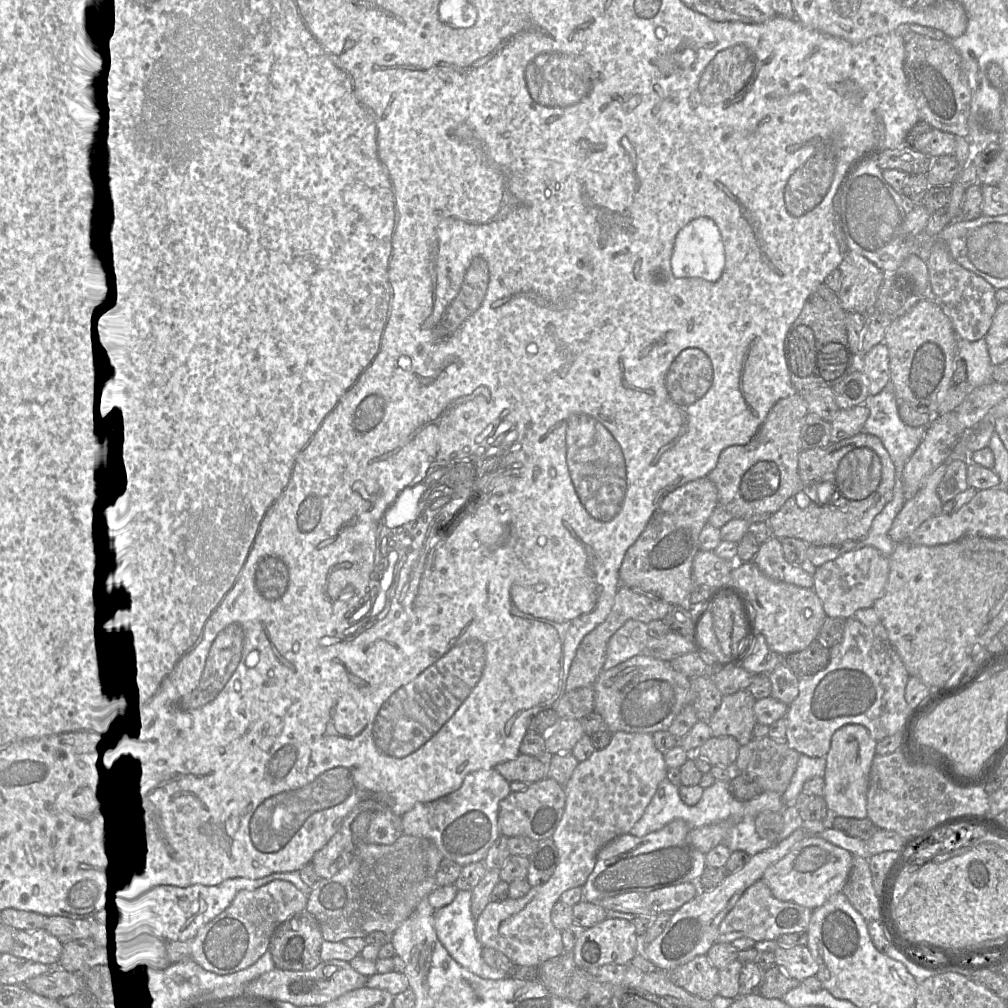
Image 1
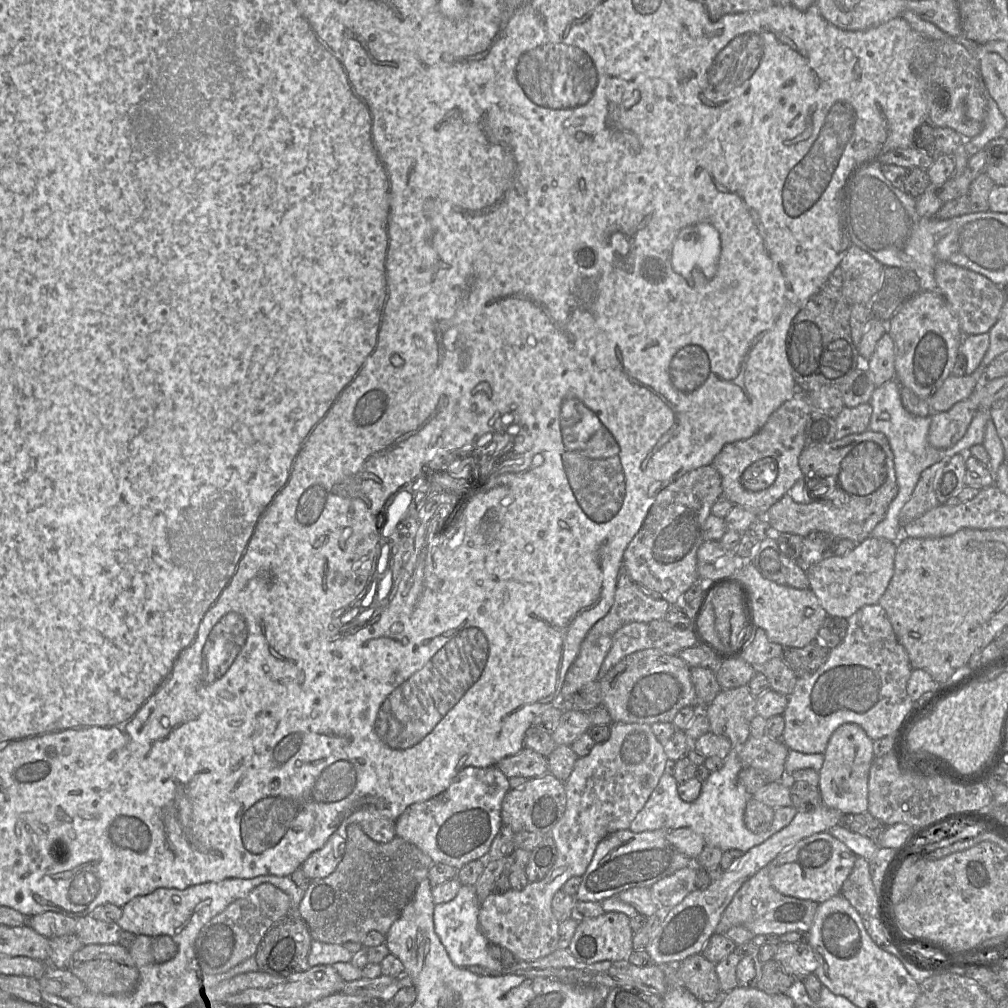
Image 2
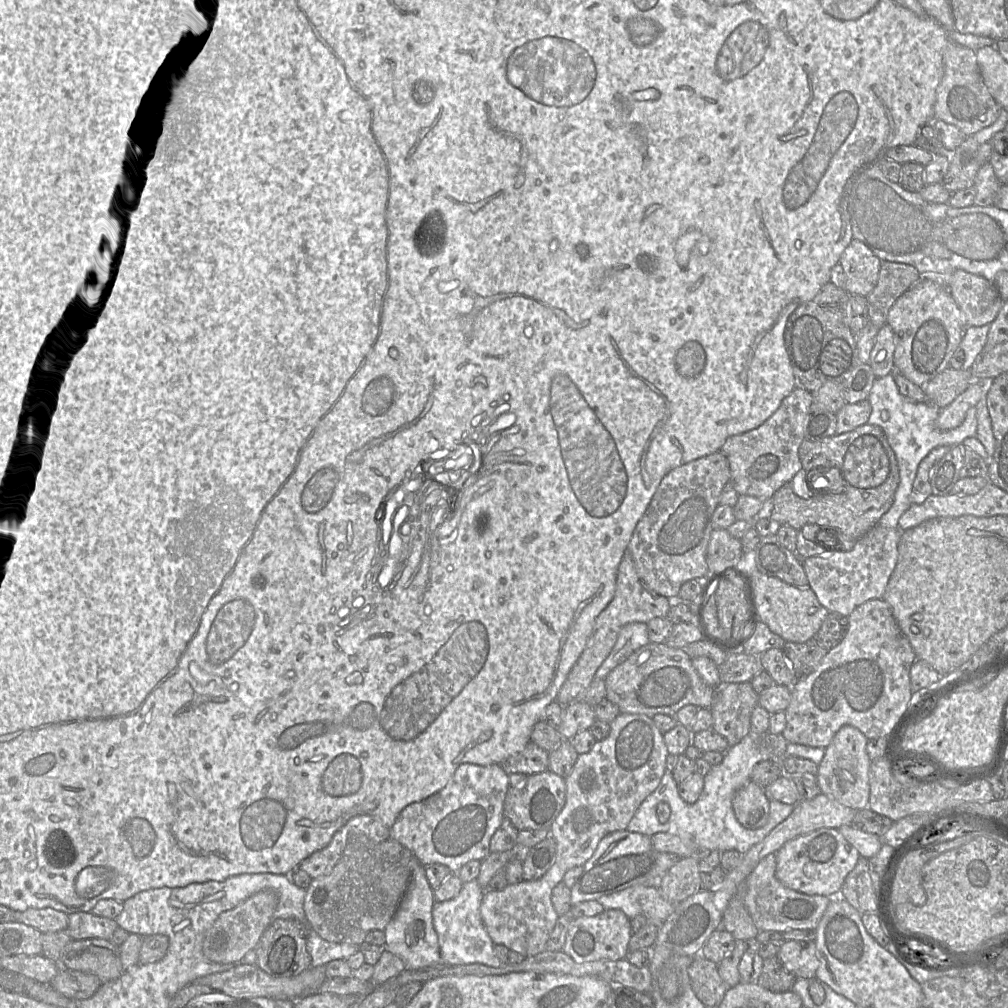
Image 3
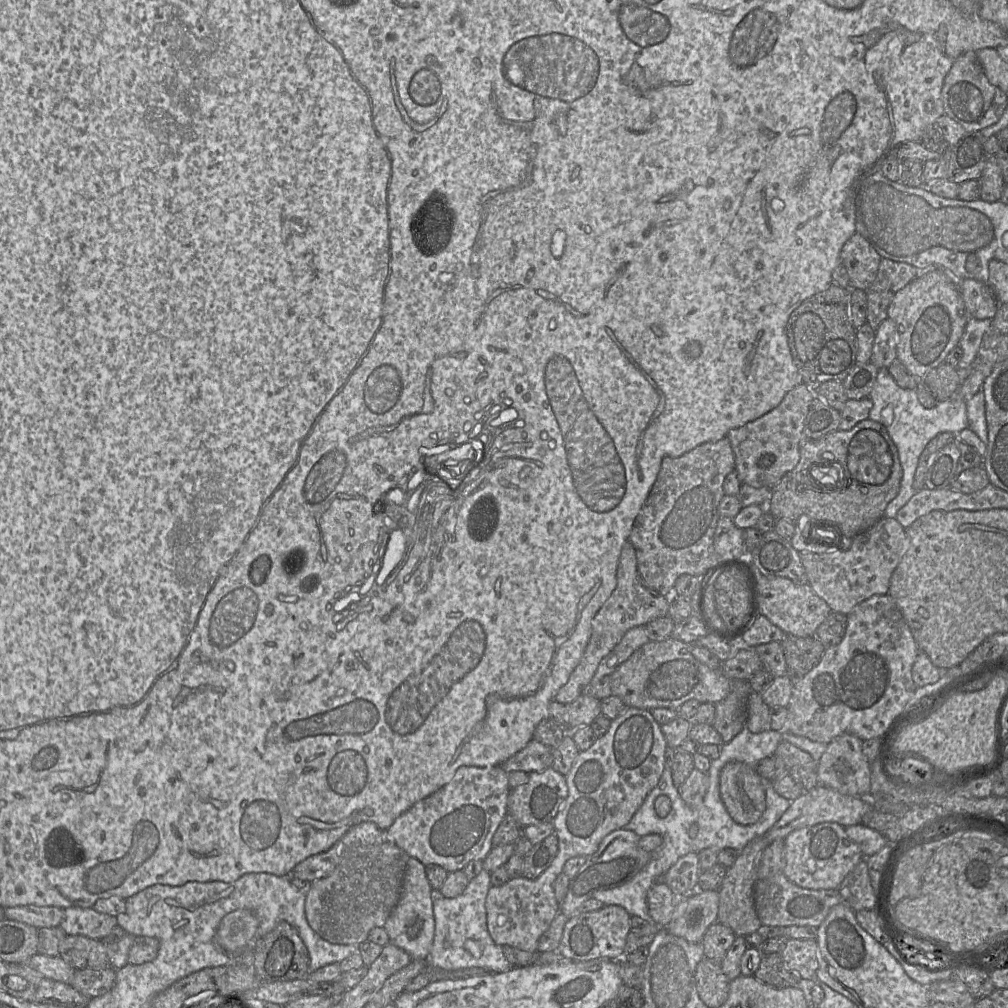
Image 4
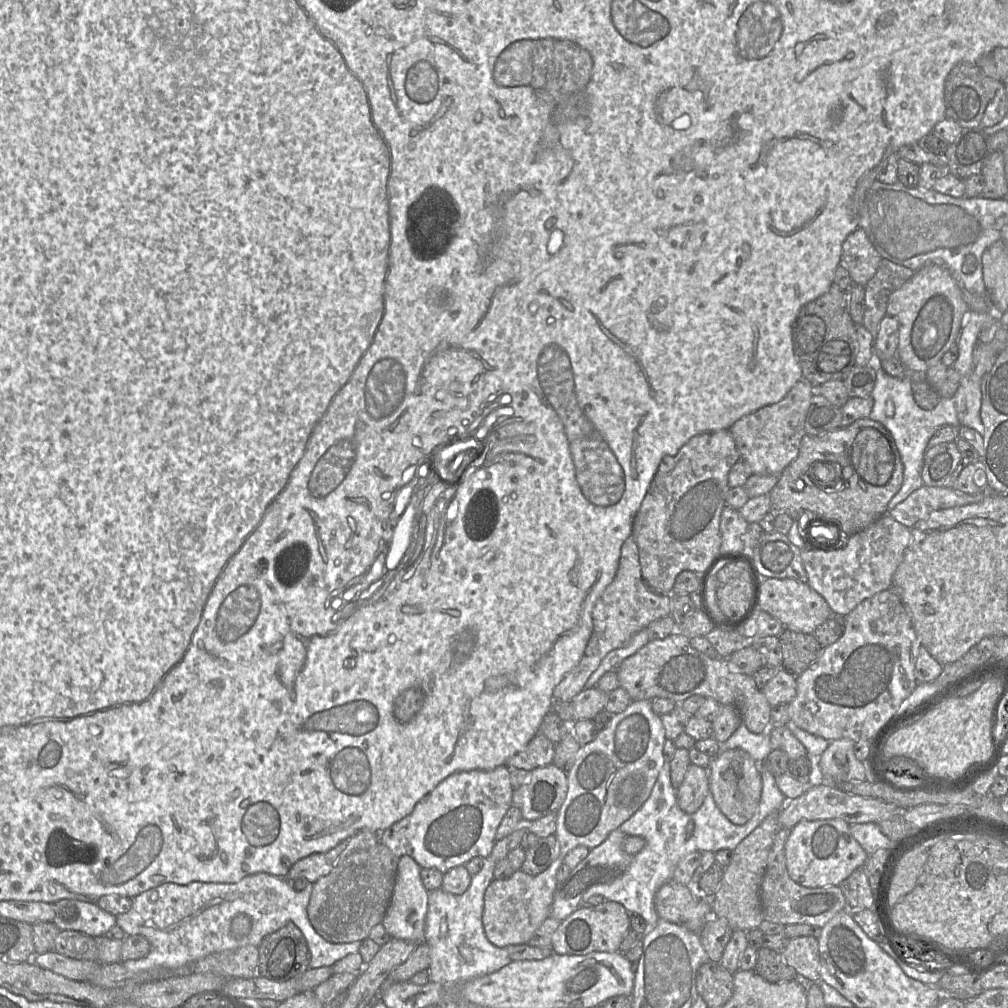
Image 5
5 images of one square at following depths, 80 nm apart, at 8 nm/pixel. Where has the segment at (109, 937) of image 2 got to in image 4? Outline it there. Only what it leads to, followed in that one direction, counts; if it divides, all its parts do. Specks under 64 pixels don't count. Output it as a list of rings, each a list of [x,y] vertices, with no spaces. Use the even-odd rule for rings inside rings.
[[[68,907],[59,926],[67,936],[81,935],[95,940],[104,939],[117,925],[115,916],[91,908]]]

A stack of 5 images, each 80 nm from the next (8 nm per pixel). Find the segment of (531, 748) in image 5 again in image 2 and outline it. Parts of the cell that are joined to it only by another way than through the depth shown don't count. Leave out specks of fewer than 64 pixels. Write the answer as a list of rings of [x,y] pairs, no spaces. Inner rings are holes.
[[[525,747],[518,754],[500,760],[496,766],[508,778],[532,779],[548,773],[547,757]]]

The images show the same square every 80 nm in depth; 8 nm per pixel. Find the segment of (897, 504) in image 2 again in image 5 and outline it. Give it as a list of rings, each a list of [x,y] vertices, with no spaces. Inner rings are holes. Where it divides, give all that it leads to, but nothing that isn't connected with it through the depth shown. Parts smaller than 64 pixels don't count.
[[[874,359],[876,365],[876,383],[871,393],[874,406],[870,415],[871,420],[880,422],[892,435],[903,463],[903,482],[900,490],[890,500],[887,506],[888,514],[897,504],[904,501],[913,491],[923,485],[921,469],[924,461],[925,447],[934,432],[945,425],[961,426],[957,417],[953,397],[941,398],[932,410],[919,407],[913,397],[910,372],[900,379],[885,372],[880,365],[880,359]]]

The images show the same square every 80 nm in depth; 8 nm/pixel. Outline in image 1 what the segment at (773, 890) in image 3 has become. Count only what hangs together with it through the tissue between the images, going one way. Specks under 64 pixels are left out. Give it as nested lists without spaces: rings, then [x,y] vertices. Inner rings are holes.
[[[760,879],[747,888],[719,925],[716,942],[732,943],[742,937],[755,942],[776,940],[783,934],[806,932],[812,910],[794,902],[776,899],[764,880]]]

